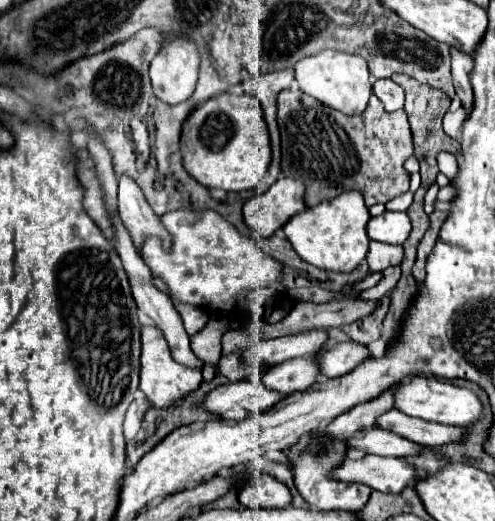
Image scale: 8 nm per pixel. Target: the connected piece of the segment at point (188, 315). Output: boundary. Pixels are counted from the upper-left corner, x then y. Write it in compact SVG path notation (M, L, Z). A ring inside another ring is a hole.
M176 304L176 310L180 312L188 334L200 332L204 328L204 324L208 322L208 316L206 316L206 312L202 312L202 308L190 308L188 304Z

